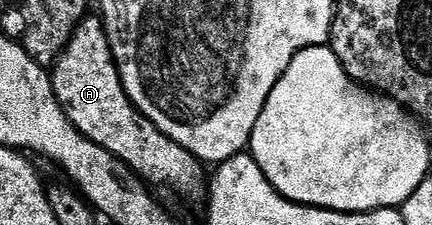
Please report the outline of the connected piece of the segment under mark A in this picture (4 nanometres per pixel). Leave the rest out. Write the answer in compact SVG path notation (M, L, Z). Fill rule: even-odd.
M87 16L77 25L67 48L52 67L51 77L53 91L63 112L82 136L114 154L146 183L154 187L170 186L179 197L190 198L193 202L206 201L206 167L200 158L187 152L187 148L159 132L159 128L135 108L121 83L105 24L100 17Z

